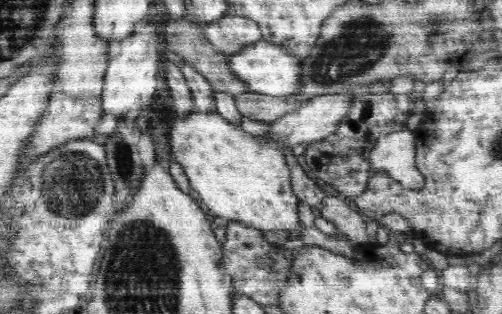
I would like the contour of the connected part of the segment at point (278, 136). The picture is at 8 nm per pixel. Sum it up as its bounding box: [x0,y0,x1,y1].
[169,90,354,231]

